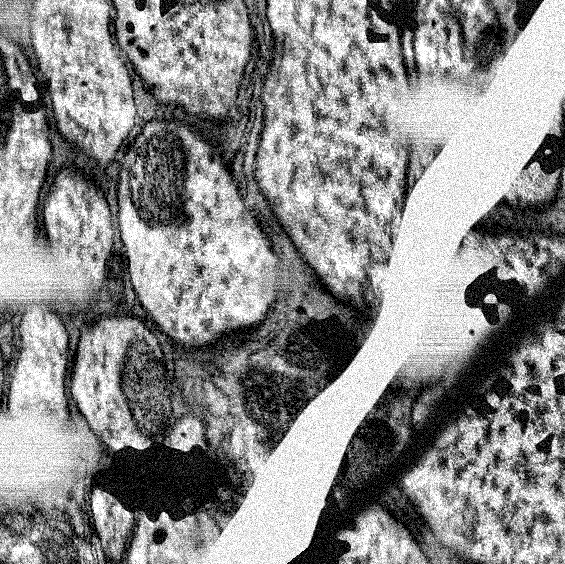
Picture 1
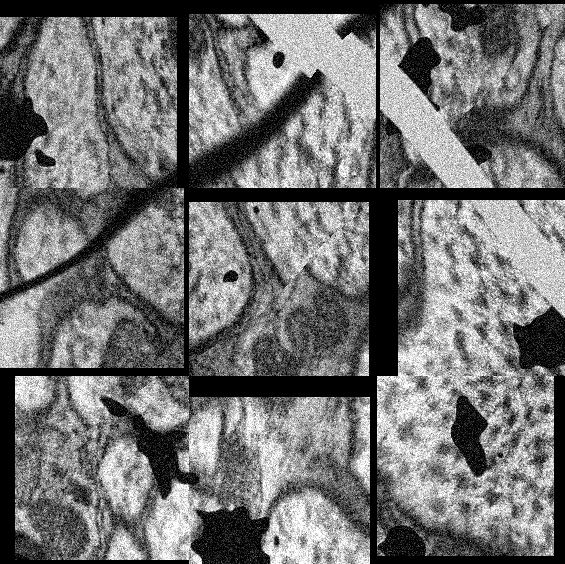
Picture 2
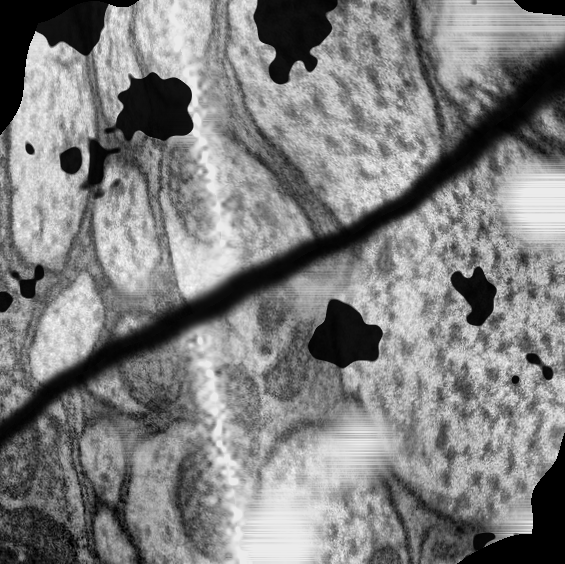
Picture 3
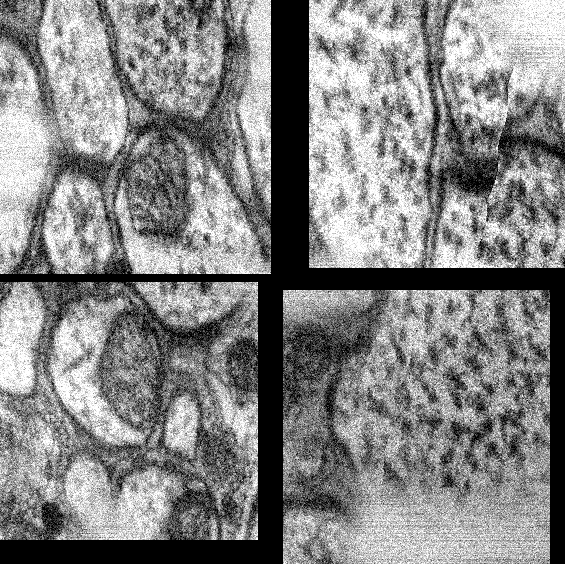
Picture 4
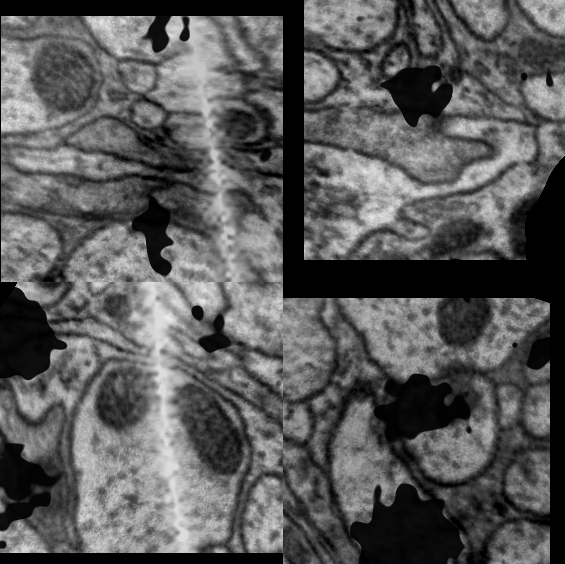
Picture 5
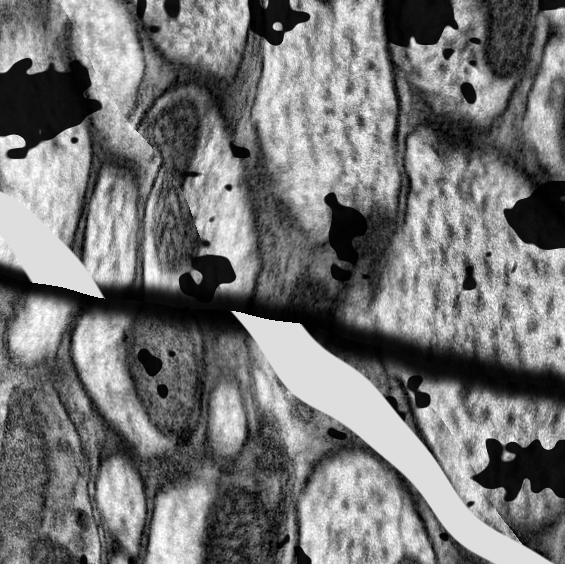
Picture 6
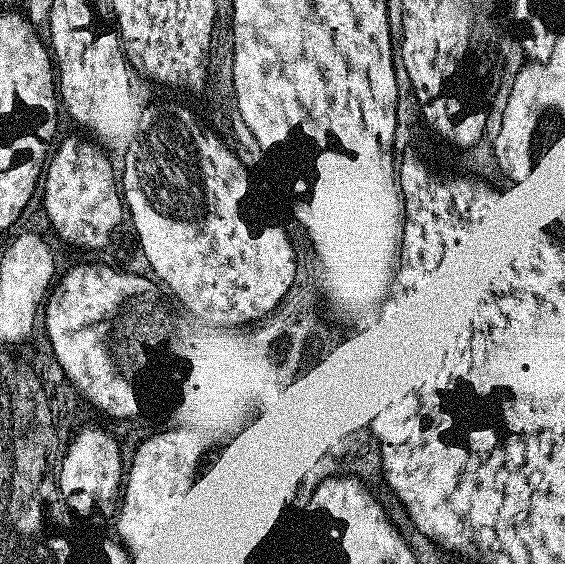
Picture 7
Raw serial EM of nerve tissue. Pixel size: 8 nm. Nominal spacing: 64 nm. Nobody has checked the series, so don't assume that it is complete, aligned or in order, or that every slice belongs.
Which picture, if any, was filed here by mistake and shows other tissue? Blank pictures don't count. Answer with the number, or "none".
5

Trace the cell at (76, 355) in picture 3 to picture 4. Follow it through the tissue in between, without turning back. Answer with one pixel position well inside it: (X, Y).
(11, 364)

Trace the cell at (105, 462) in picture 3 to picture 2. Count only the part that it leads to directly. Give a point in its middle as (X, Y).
(126, 468)

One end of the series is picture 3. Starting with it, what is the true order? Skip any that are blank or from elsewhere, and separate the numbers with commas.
3, 6, 7, 4, 2, 1

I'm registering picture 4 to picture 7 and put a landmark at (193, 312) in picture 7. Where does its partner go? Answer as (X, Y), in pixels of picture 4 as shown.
(162, 316)

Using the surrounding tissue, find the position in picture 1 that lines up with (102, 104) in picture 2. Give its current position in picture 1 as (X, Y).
(122, 41)

